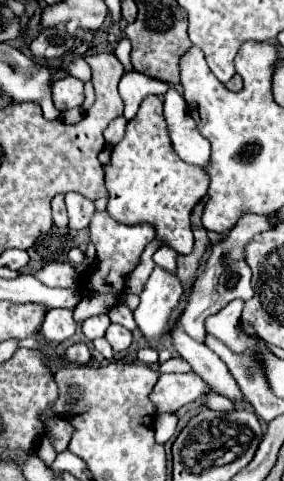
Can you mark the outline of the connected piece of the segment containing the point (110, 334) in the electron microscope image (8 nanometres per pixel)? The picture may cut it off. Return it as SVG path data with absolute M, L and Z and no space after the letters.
M110 324L108 330L106 330L106 334L104 334L104 338L110 342L110 346L112 346L114 352L122 352L122 350L126 350L130 346L132 332L126 330L120 324Z

